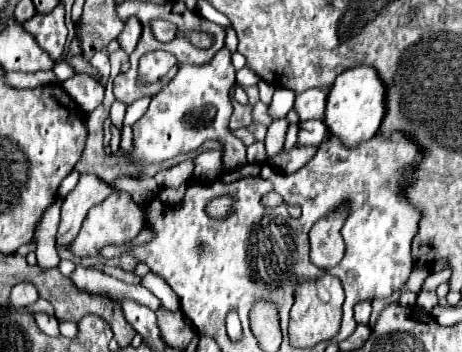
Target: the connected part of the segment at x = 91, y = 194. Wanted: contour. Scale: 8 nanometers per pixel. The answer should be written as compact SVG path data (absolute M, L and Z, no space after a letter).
M81 174L77 186L67 194L61 208L61 224L57 232L57 244L67 246L79 234L79 228L89 212L89 208L101 204L113 188L95 174Z

